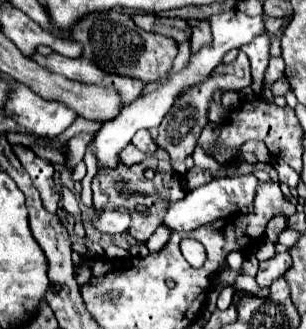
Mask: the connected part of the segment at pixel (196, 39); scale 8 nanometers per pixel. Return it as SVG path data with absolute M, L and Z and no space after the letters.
M203 19L201 22L193 25L191 35L191 49L197 51L201 45L211 43L211 29L207 20Z

